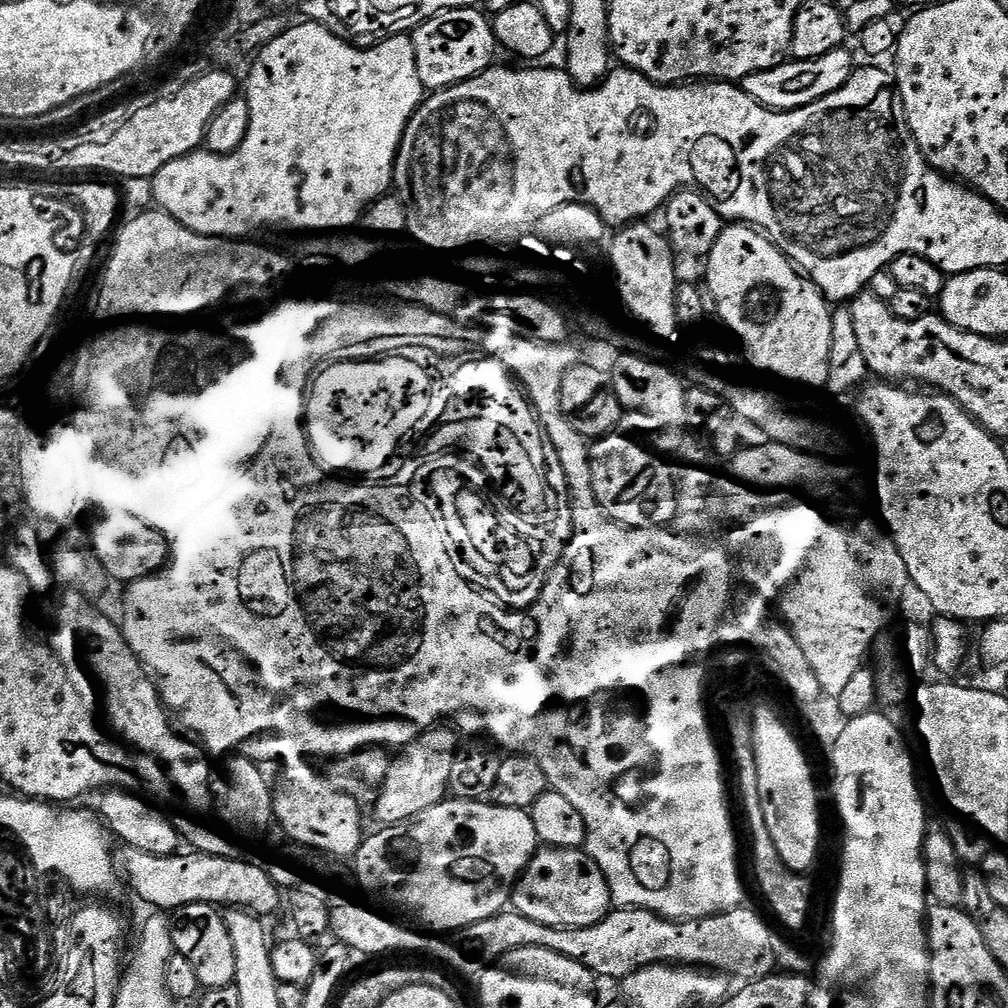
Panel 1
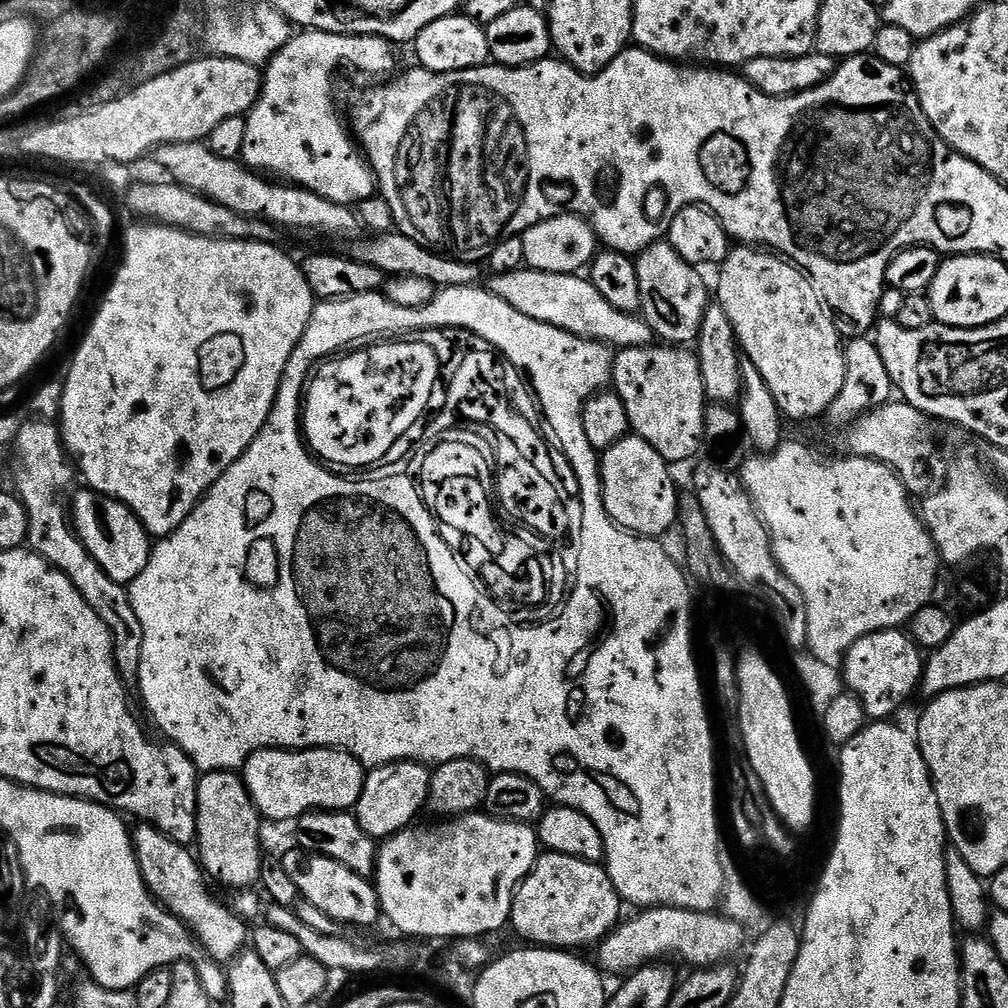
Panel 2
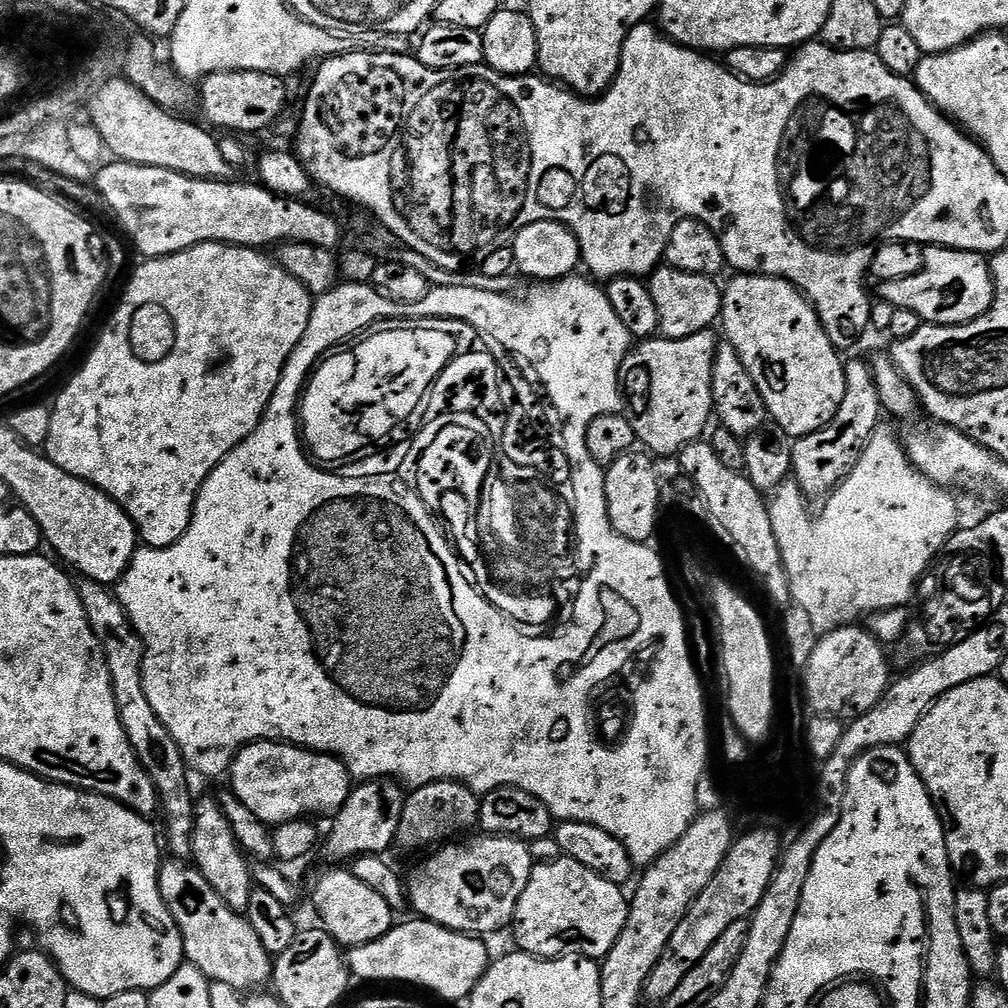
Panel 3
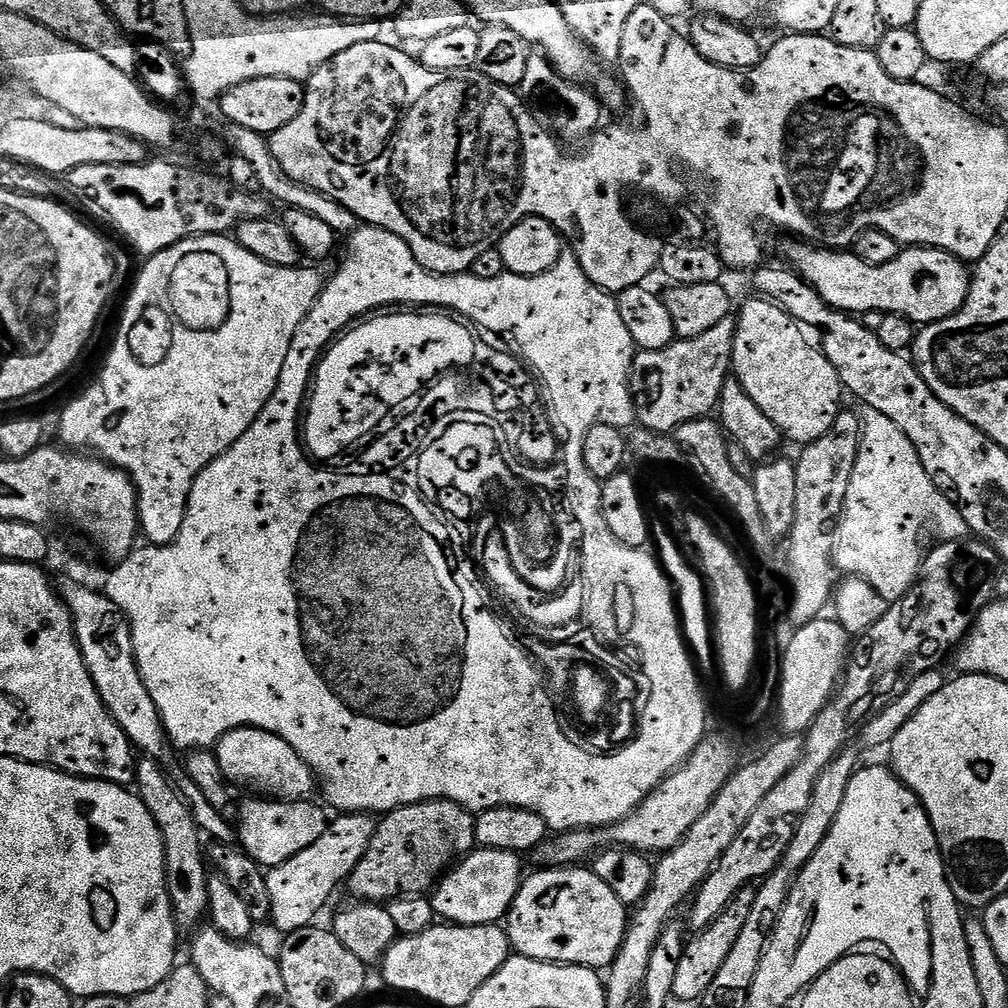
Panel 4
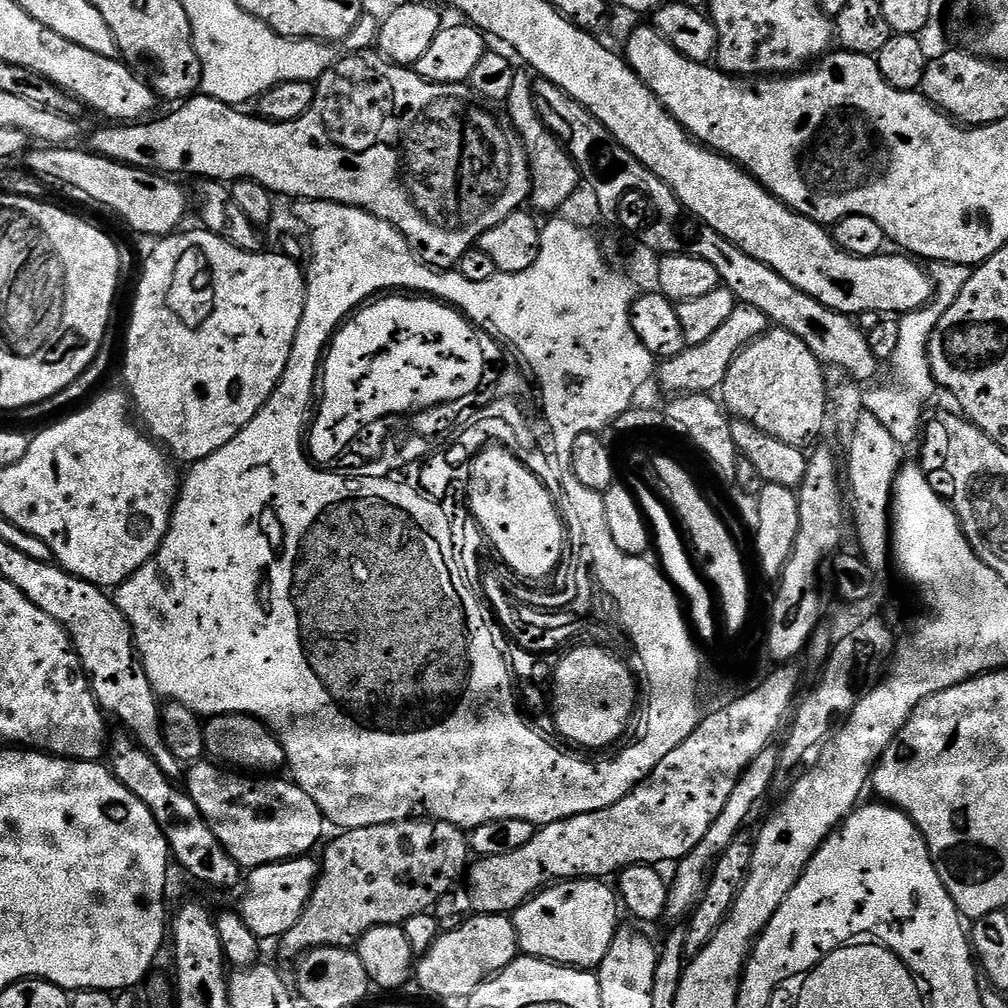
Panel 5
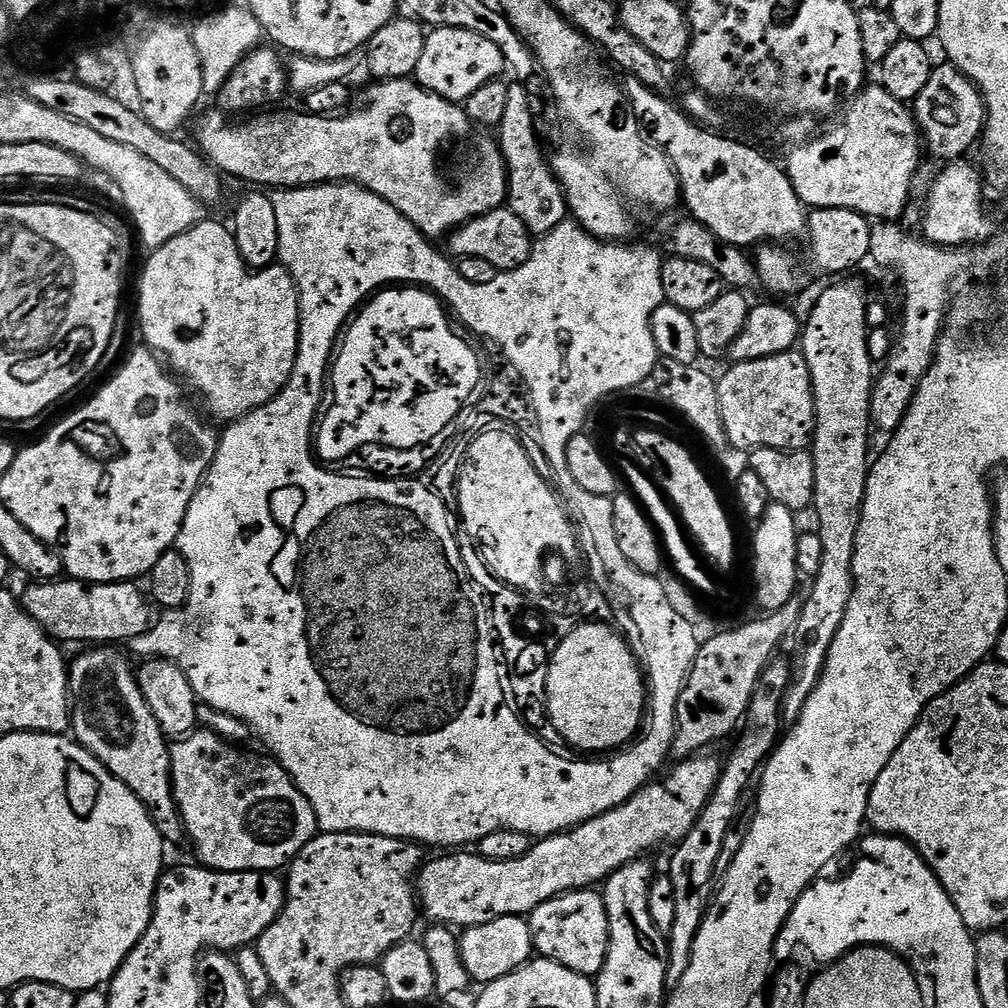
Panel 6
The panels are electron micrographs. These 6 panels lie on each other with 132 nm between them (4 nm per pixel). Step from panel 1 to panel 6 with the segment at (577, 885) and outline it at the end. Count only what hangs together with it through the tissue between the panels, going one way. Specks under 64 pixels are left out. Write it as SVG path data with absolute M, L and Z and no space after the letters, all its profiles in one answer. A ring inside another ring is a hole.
M599 891L563 892L532 911L530 923L533 949L543 959L558 962L589 978L600 975L608 953L608 915Z

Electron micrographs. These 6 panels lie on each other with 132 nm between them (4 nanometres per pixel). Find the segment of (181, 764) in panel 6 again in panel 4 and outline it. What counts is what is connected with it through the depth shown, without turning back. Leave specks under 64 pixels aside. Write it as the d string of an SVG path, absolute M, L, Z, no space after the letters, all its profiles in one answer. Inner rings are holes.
M248 798L240 808L240 817L235 817L234 823L238 833L238 844L243 852L260 863L265 870L284 864L294 854L302 854L327 830L330 816L323 807L311 804L311 799L274 800L271 798Z

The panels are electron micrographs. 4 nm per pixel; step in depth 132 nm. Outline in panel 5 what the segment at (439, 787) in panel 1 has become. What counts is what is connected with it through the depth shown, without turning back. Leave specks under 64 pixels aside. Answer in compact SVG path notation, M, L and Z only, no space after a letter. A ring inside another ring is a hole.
M312 858L283 860L277 864L251 869L246 876L244 897L238 905L240 917L261 941L268 942L272 939L275 941L287 934L294 926L294 922L298 922L298 918L302 918L302 910L306 910L319 879L320 864L312 861Z

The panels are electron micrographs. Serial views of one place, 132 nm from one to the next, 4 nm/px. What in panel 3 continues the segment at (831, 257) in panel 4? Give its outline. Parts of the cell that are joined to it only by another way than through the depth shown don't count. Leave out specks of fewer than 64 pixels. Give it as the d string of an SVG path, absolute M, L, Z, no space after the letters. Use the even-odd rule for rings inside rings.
M928 246L924 248L924 265L910 278L885 280L879 285L880 296L893 309L914 310L925 325L968 324L992 305L996 287L992 281L989 261L978 252L963 252L957 248Z

